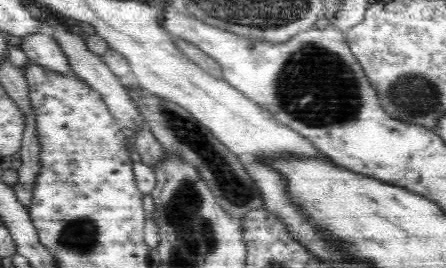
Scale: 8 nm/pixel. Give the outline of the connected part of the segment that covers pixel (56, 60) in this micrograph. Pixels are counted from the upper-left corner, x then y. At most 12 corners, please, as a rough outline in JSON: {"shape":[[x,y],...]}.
{"shape":[[24,36],[21,48],[58,74],[72,73],[67,56],[52,36]]}

